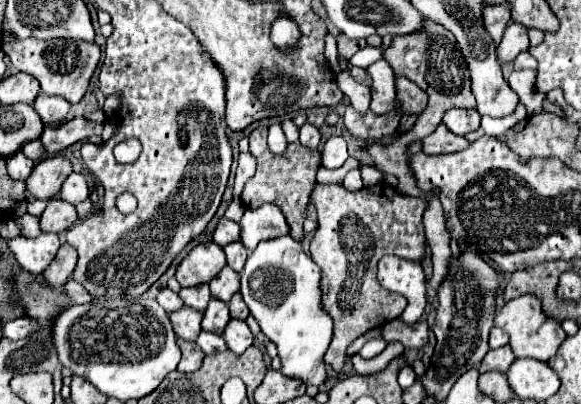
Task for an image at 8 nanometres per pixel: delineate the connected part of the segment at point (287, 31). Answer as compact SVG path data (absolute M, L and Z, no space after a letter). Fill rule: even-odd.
M280 16L272 26L270 38L280 50L292 50L300 38L300 30L298 30L296 22L292 22L286 16Z

